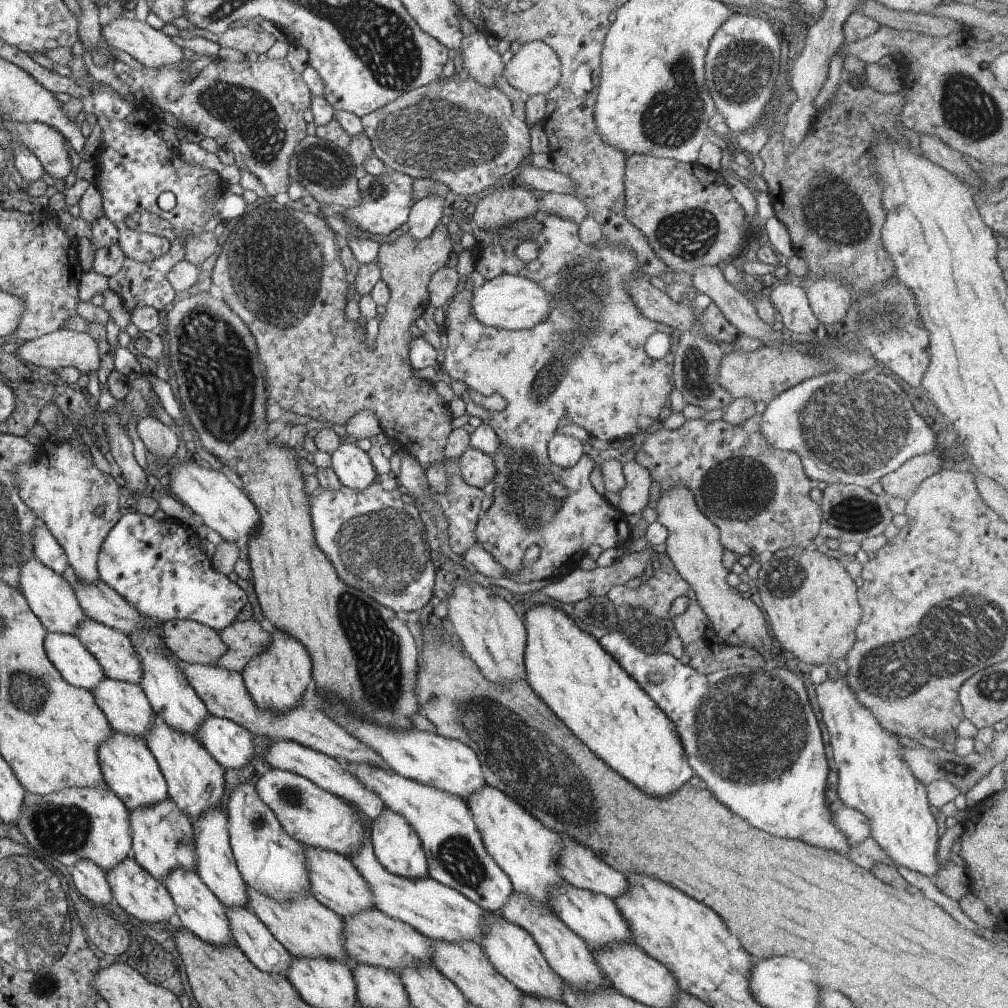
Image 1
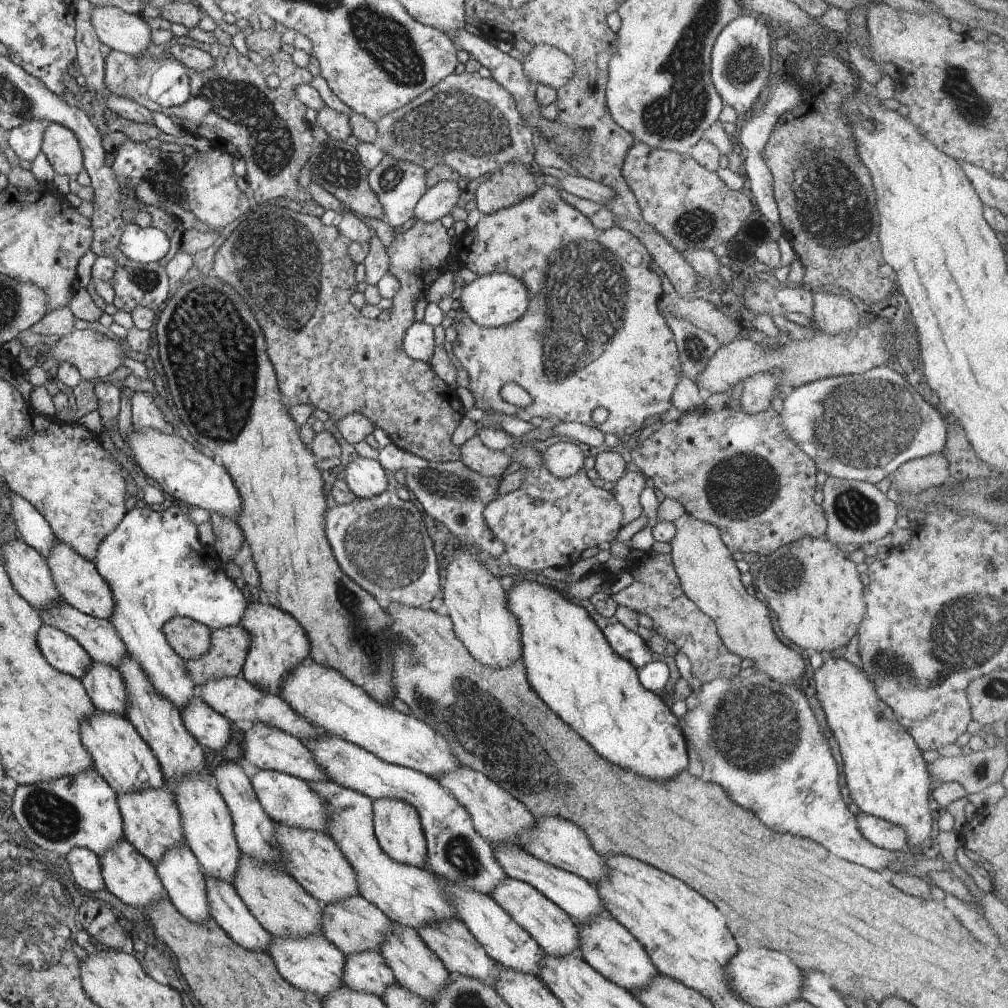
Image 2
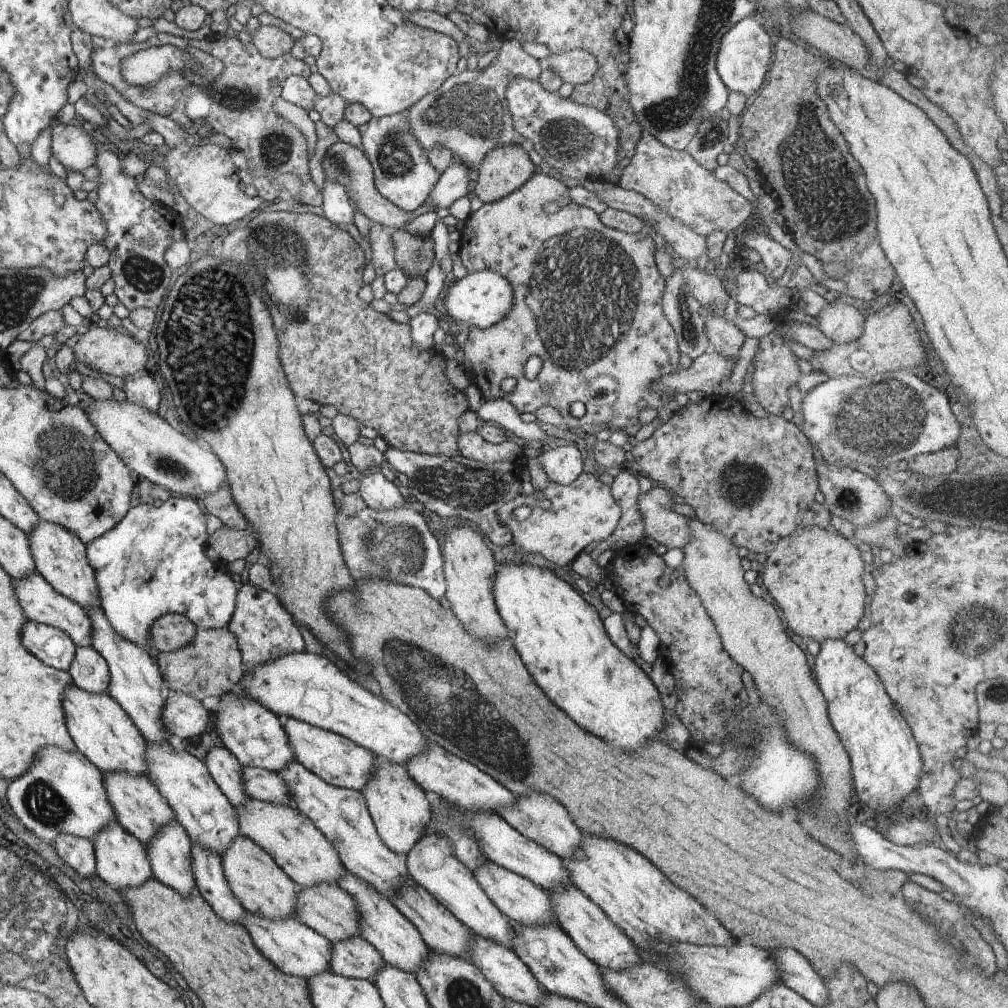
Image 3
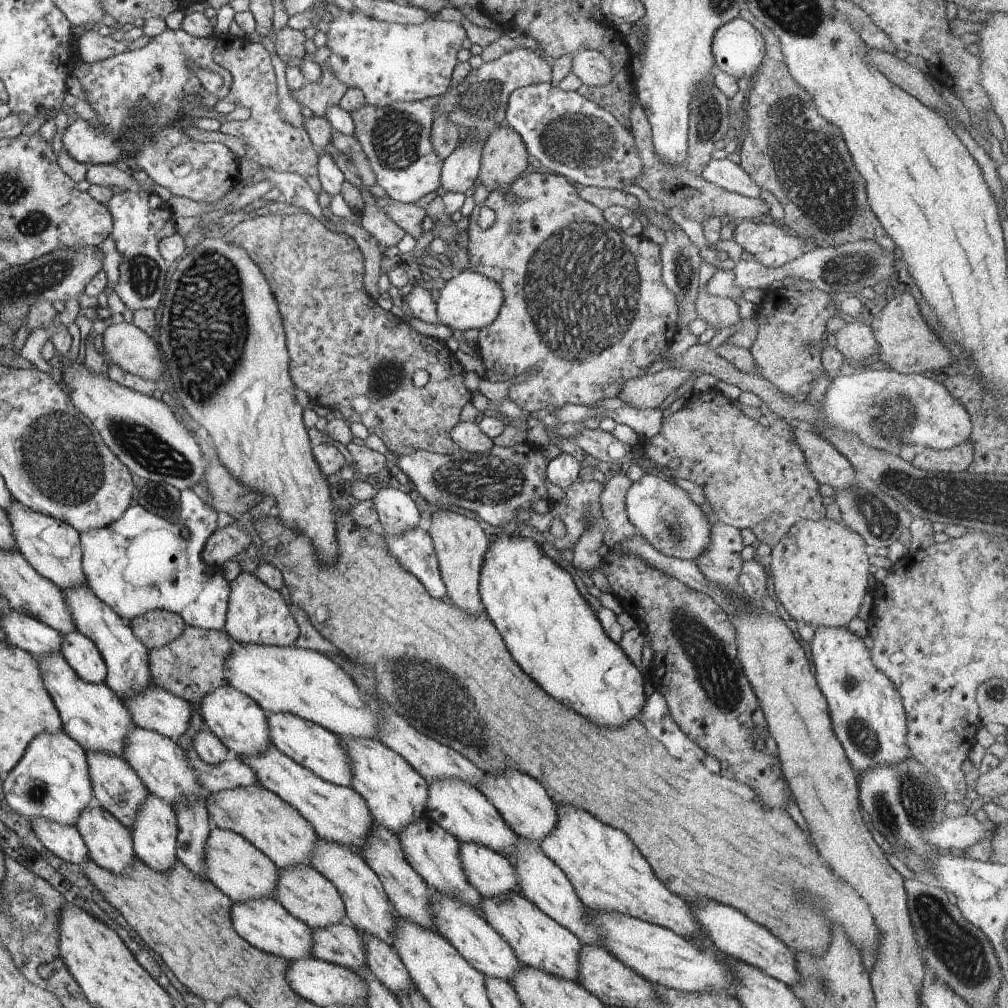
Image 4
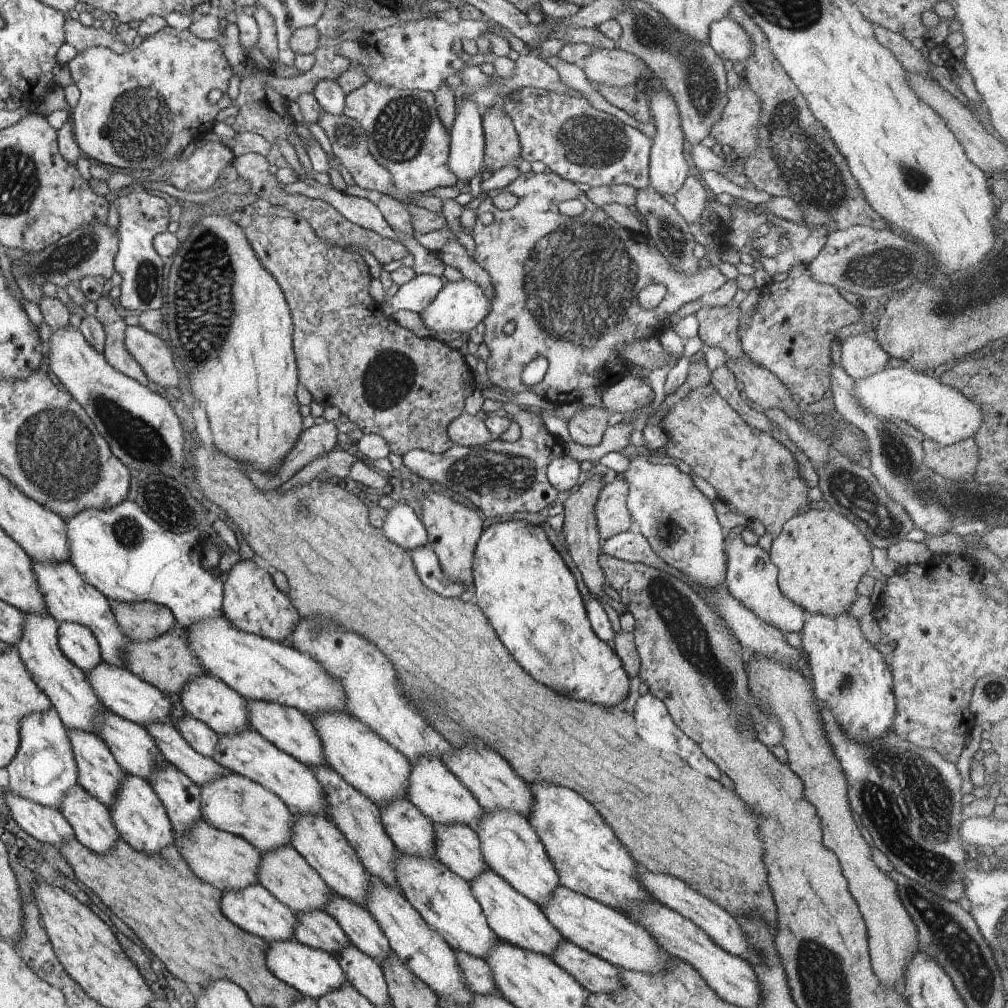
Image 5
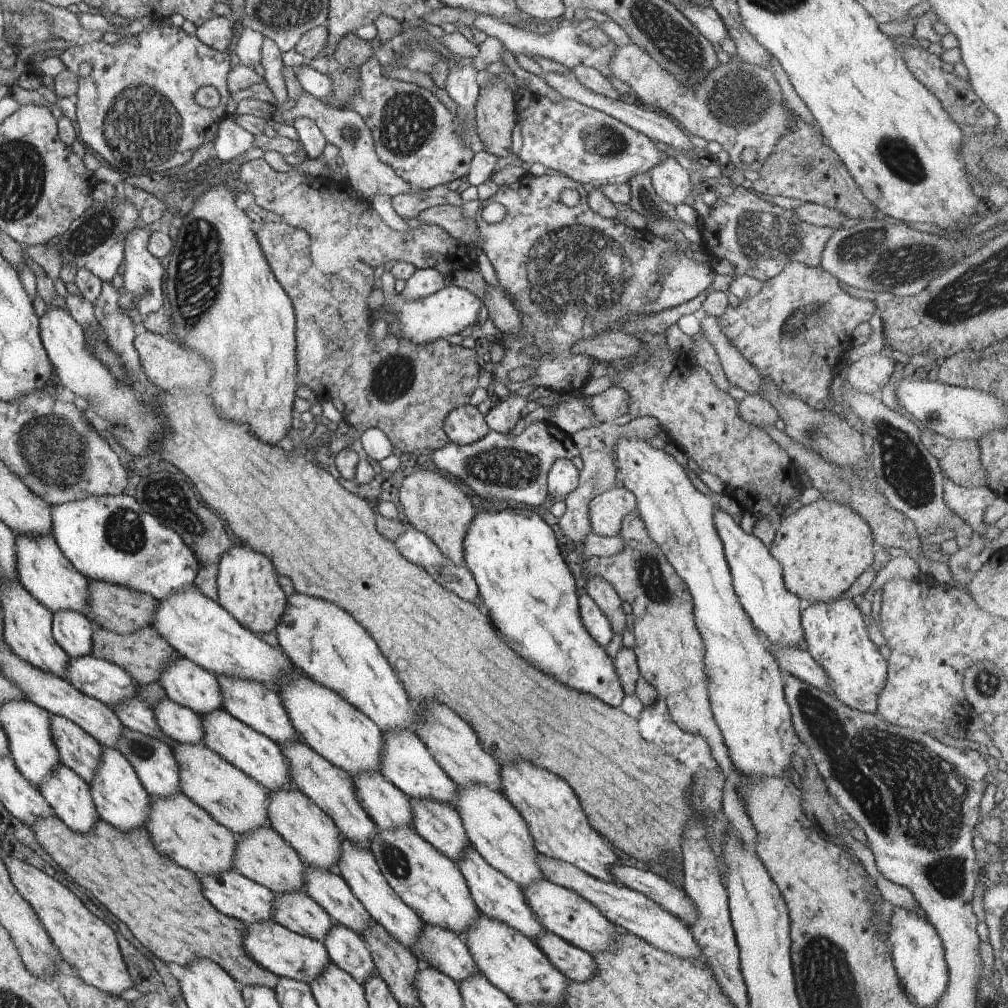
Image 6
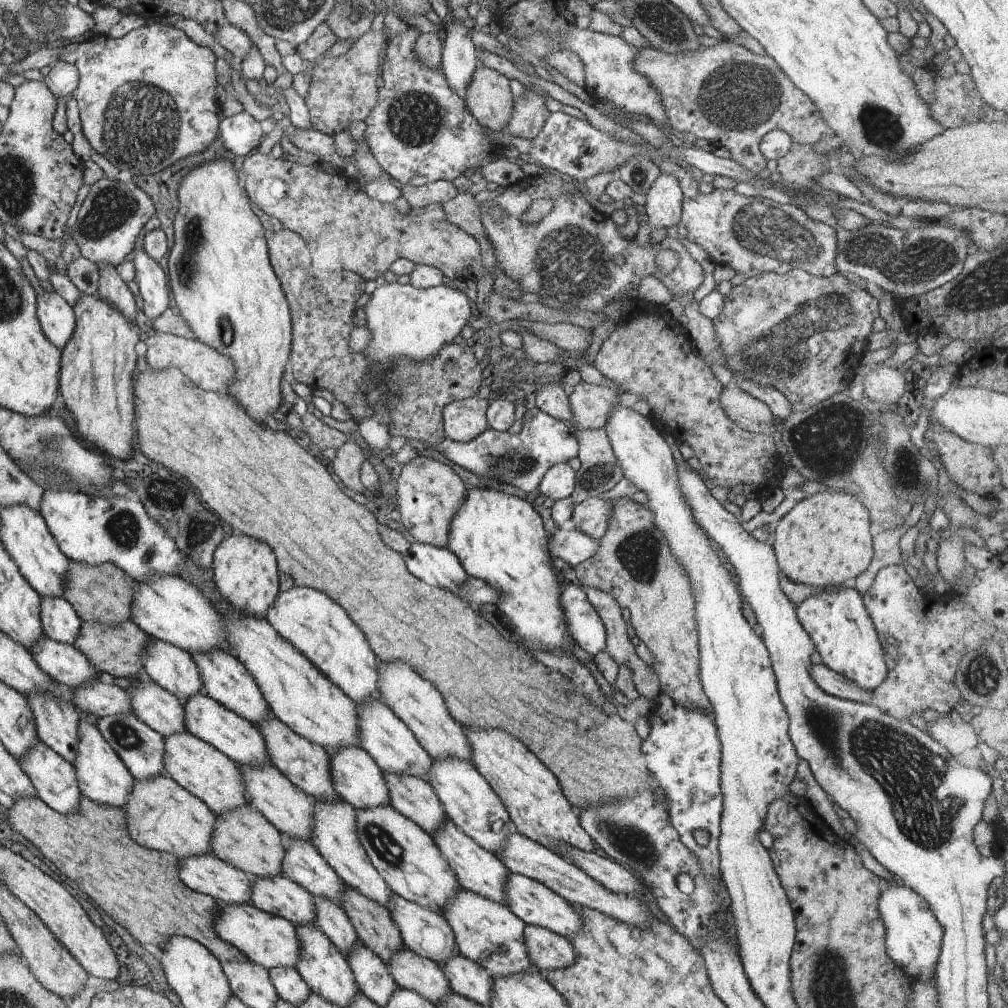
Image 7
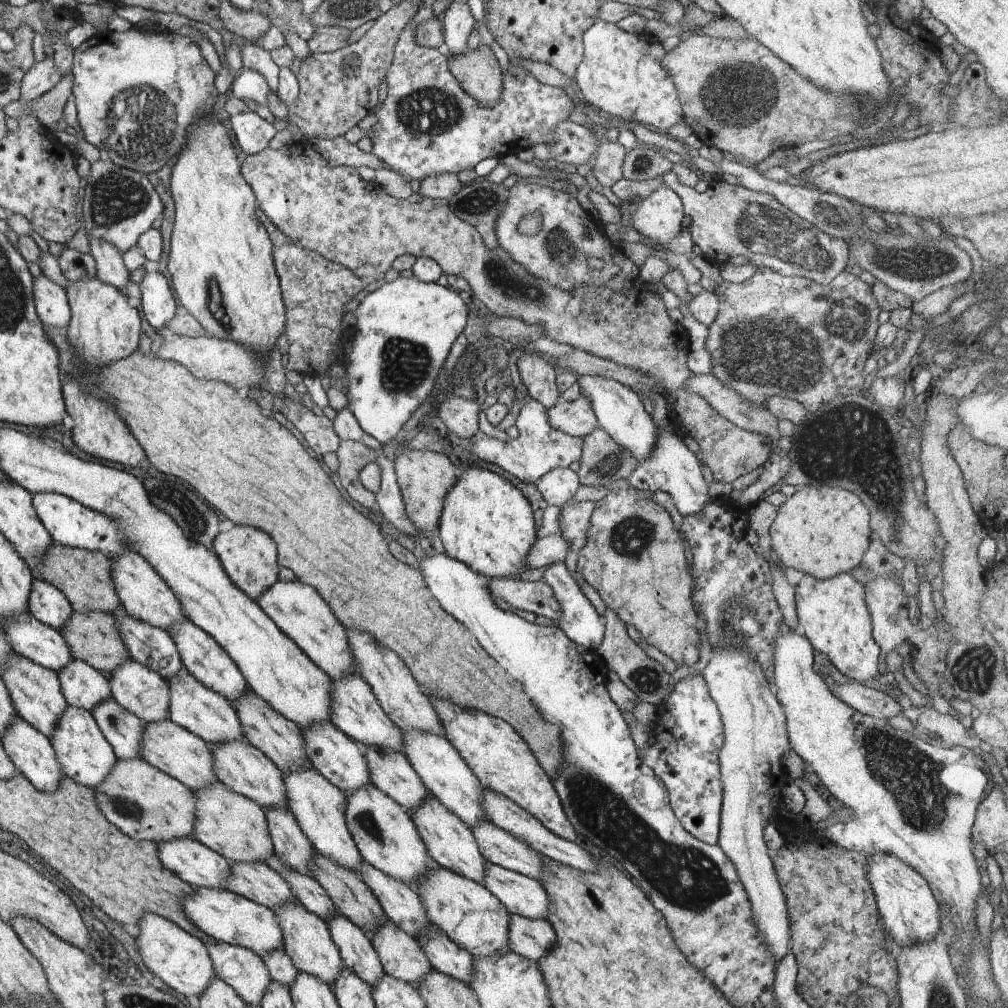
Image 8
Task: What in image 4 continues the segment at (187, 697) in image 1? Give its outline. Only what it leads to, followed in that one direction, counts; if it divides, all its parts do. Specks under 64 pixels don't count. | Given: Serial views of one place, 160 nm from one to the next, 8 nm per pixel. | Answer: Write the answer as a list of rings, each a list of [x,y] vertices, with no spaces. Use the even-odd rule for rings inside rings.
[[[192,489],[181,492],[176,520],[166,520],[162,516],[148,512],[144,506],[136,504],[124,512],[122,518],[106,528],[84,532],[83,570],[87,574],[87,586],[96,597],[110,609],[114,609],[126,622],[145,616],[152,610],[166,610],[179,613],[187,622],[187,627],[199,627],[210,631],[223,631],[230,602],[231,584],[226,580],[222,568],[206,564],[202,552],[208,538],[216,529],[216,512],[204,504]]]

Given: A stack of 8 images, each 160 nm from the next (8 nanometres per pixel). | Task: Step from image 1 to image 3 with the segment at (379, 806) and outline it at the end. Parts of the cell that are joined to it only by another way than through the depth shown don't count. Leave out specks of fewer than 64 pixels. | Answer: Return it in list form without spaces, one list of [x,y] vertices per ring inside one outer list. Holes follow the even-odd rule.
[[[234,691],[220,695],[218,709],[215,712],[214,730],[217,731],[223,746],[239,761],[249,767],[260,767],[270,772],[279,772],[288,763],[295,760],[293,748],[280,724],[280,717],[268,710],[263,704],[245,695],[241,697]]]

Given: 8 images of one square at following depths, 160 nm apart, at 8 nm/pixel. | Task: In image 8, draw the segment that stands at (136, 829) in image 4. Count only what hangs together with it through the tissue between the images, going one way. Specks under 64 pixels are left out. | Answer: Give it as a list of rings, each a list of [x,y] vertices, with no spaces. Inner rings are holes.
[[[68,705],[66,714],[60,718],[58,730],[51,736],[52,744],[63,768],[63,774],[75,780],[78,784],[95,789],[111,774],[118,762],[115,751],[107,737],[103,735],[94,713],[85,708]]]

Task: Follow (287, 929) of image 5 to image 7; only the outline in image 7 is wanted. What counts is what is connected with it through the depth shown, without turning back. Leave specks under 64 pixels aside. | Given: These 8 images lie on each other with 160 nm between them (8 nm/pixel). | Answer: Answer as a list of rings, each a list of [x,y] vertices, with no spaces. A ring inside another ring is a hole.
[[[213,854],[204,856],[188,856],[179,862],[179,876],[184,884],[198,893],[212,896],[216,901],[224,905],[238,904],[246,906],[252,902],[252,888],[254,888],[255,878],[236,869],[234,865],[227,864]]]

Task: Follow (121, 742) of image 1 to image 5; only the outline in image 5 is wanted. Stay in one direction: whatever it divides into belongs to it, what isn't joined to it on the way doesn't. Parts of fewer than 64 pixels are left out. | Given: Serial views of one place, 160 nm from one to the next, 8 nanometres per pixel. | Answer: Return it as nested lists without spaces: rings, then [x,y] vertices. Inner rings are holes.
[[[44,614],[44,616],[25,615],[27,616],[27,626],[24,636],[15,648],[22,654],[31,677],[50,698],[56,713],[62,718],[63,724],[68,730],[82,730],[82,732],[96,734],[96,728],[100,728],[100,716],[104,716],[104,712],[108,712],[108,708],[91,688],[87,674],[74,662],[68,660],[66,654],[59,648],[59,623],[49,614]]]

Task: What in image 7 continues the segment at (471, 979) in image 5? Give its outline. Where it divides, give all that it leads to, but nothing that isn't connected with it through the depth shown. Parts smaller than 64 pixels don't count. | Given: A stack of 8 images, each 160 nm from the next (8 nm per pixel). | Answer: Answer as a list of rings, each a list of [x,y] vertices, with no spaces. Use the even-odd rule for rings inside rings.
[[[394,893],[392,894],[389,914],[394,924],[398,926],[398,930],[400,930],[405,947],[412,950],[412,952],[416,952],[417,956],[432,960],[437,965],[441,965],[448,958],[452,958],[454,954],[459,953],[454,932],[452,932],[450,924],[446,922],[446,918],[441,913],[432,912],[428,908],[422,908],[422,906],[408,902],[402,896]]]

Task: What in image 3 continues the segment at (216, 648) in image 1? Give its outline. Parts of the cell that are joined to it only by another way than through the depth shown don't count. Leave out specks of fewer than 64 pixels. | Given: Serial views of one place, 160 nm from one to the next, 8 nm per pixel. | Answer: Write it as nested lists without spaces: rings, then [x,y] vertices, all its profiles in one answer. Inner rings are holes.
[[[166,613],[151,628],[151,644],[160,653],[172,652],[192,643],[198,628],[182,613]]]

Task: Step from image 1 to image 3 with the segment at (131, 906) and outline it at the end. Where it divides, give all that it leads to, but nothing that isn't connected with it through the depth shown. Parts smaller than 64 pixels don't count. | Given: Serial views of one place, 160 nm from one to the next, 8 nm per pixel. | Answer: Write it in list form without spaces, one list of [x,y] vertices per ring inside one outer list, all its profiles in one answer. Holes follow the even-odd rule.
[[[118,821],[108,823],[106,828],[92,840],[95,847],[95,874],[116,890],[139,887],[154,877],[146,846],[125,830]]]

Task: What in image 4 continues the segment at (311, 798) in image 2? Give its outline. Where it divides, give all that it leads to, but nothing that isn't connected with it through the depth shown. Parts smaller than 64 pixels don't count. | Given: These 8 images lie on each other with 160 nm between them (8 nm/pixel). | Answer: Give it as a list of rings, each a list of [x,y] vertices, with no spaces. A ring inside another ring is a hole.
[[[193,752],[188,753],[190,762],[194,766],[194,772],[198,774],[202,786],[210,793],[234,790],[234,788],[260,788],[260,778],[256,776],[256,770],[251,765],[244,764],[241,759],[226,760],[222,764],[210,766],[200,760]]]

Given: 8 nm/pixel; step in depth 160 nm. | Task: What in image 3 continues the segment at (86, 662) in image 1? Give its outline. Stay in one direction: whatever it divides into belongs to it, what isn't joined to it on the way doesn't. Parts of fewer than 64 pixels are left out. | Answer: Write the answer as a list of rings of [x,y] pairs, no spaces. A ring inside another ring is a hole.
[[[27,621],[22,628],[22,641],[28,652],[61,671],[68,672],[76,655],[75,641],[52,625]]]

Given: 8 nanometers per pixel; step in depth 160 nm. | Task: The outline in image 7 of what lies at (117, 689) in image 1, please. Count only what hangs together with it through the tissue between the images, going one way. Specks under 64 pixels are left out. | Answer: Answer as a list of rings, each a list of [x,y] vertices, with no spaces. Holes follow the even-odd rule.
[[[63,597],[43,598],[41,618],[46,636],[62,644],[73,645],[83,630],[78,610]]]

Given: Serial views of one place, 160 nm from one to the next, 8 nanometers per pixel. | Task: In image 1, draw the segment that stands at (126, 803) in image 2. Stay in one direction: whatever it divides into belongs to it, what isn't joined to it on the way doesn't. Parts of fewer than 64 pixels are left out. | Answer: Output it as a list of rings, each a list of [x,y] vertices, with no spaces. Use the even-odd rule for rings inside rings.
[[[169,796],[163,802],[154,803],[148,808],[140,807],[139,810],[130,811],[130,825],[134,836],[133,857],[156,877],[156,880],[163,882],[164,878],[178,868],[195,870],[197,863],[195,828],[187,814]]]

